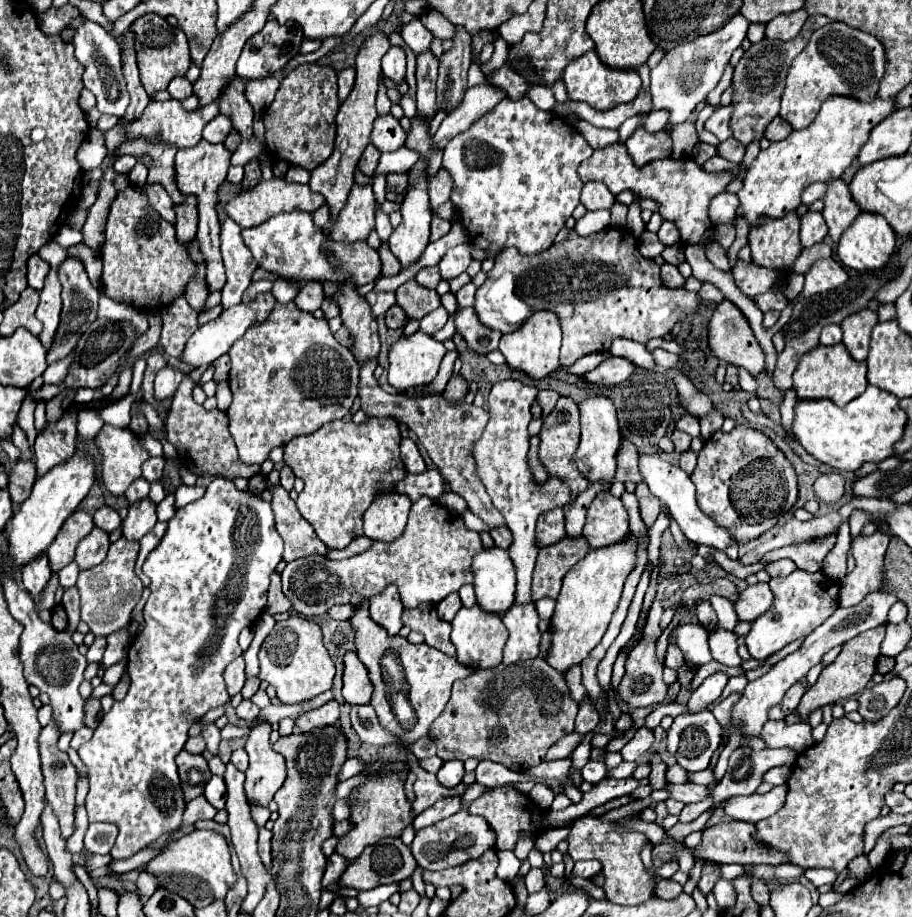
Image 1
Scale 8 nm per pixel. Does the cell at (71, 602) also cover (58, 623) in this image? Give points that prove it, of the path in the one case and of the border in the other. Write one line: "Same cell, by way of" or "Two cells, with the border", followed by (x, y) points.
Two cells, with the border (61, 604), (68, 618), (67, 630)

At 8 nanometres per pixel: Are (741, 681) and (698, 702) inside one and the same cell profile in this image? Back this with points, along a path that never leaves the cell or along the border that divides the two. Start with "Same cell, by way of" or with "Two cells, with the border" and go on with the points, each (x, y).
Two cells, with the border (707, 710), (707, 706), (715, 702), (722, 695), (729, 678)

